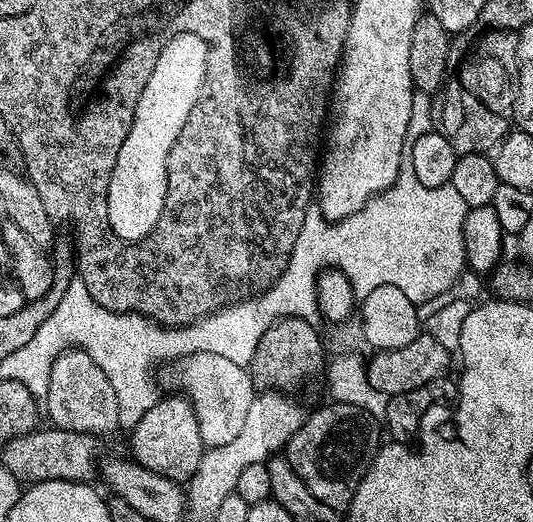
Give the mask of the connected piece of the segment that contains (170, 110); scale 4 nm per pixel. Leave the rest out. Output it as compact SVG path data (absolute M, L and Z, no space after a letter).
M181 31L164 41L143 90L135 98L132 122L112 168L105 196L106 223L120 241L135 244L152 235L165 211L169 156L191 110L203 95L209 45L197 34Z

